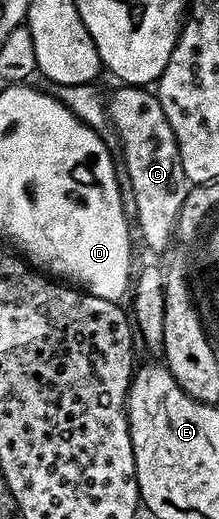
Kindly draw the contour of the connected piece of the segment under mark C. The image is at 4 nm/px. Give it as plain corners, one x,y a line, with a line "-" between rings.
119,84
116,87
106,99
107,114
125,152
125,170
133,184
134,202
137,203
136,220
148,248
162,255
171,238
176,237
177,216
189,189
185,168
181,168
177,140
173,128
169,128
169,120
165,120
158,93
142,86

